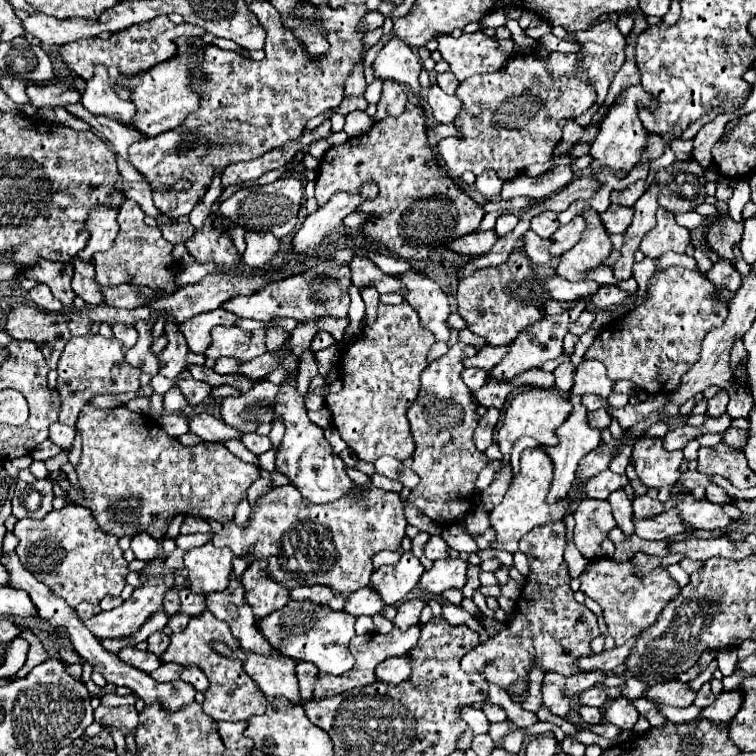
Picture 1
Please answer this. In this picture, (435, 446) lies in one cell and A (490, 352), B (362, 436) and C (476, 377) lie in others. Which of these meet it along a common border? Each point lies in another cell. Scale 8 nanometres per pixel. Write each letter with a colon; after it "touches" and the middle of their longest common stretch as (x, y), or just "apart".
A: touches (468, 357)
B: touches (410, 407)
C: touches (464, 382)

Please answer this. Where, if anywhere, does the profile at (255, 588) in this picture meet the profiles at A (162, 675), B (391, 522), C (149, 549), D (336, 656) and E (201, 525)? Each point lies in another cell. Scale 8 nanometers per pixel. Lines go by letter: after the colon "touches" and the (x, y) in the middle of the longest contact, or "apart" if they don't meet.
A: apart
B: touches (268, 577)
C: apart
D: touches (270, 614)
E: apart

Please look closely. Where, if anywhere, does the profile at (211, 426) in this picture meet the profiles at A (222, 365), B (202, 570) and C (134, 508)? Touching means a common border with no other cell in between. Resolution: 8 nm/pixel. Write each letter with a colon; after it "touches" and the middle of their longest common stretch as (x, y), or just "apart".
A: apart
B: apart
C: touches (211, 441)

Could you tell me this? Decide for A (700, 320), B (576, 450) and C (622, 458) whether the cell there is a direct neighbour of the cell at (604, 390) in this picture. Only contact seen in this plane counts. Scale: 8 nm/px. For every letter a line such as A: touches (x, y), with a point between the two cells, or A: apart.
A: touches (604, 366)
B: touches (575, 394)
C: apart

